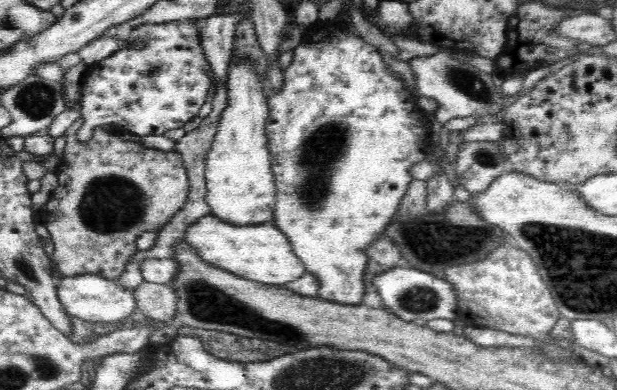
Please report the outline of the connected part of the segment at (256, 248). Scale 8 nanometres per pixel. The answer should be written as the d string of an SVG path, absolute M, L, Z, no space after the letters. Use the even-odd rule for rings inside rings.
M209 214L191 222L182 236L182 241L194 247L207 264L251 281L283 286L308 271L295 255L289 238L274 223L238 226Z

